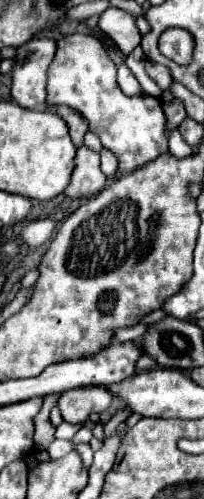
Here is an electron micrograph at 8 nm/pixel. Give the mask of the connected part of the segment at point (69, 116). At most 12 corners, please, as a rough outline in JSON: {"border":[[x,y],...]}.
{"border":[[58,105],[56,113],[66,121],[78,147],[88,131],[88,121],[74,109]]}

